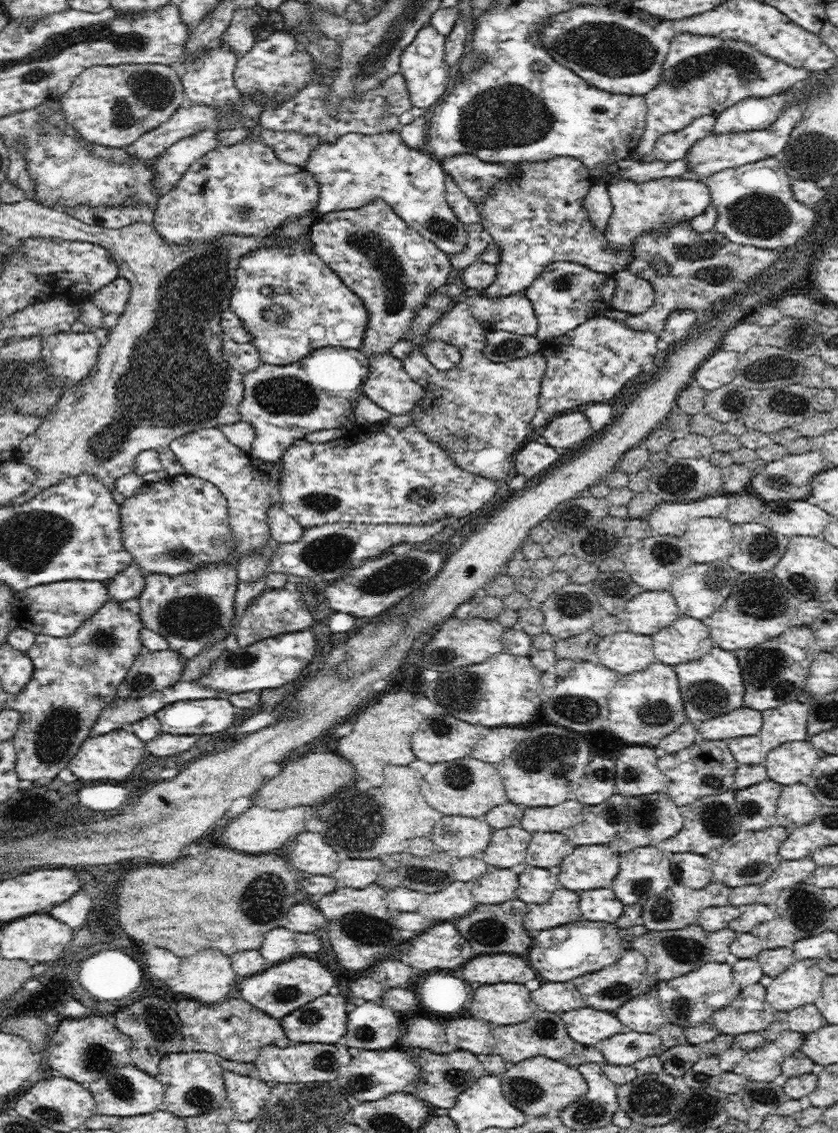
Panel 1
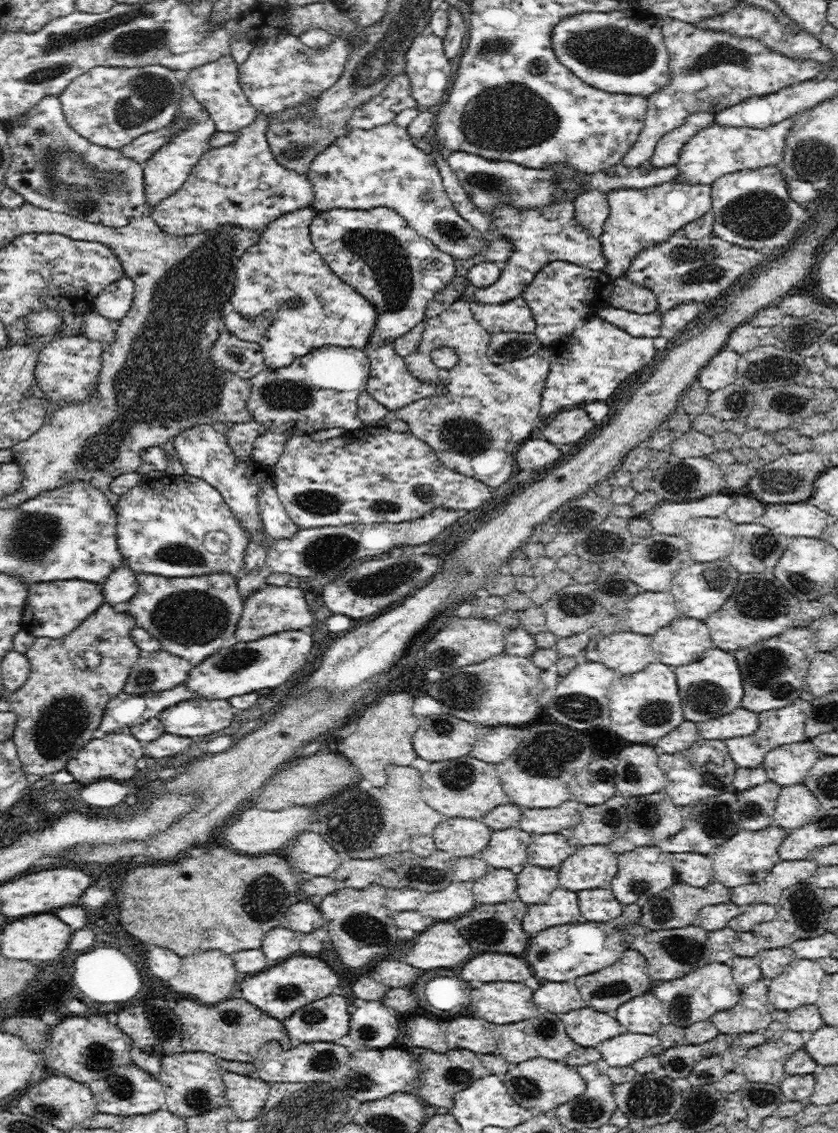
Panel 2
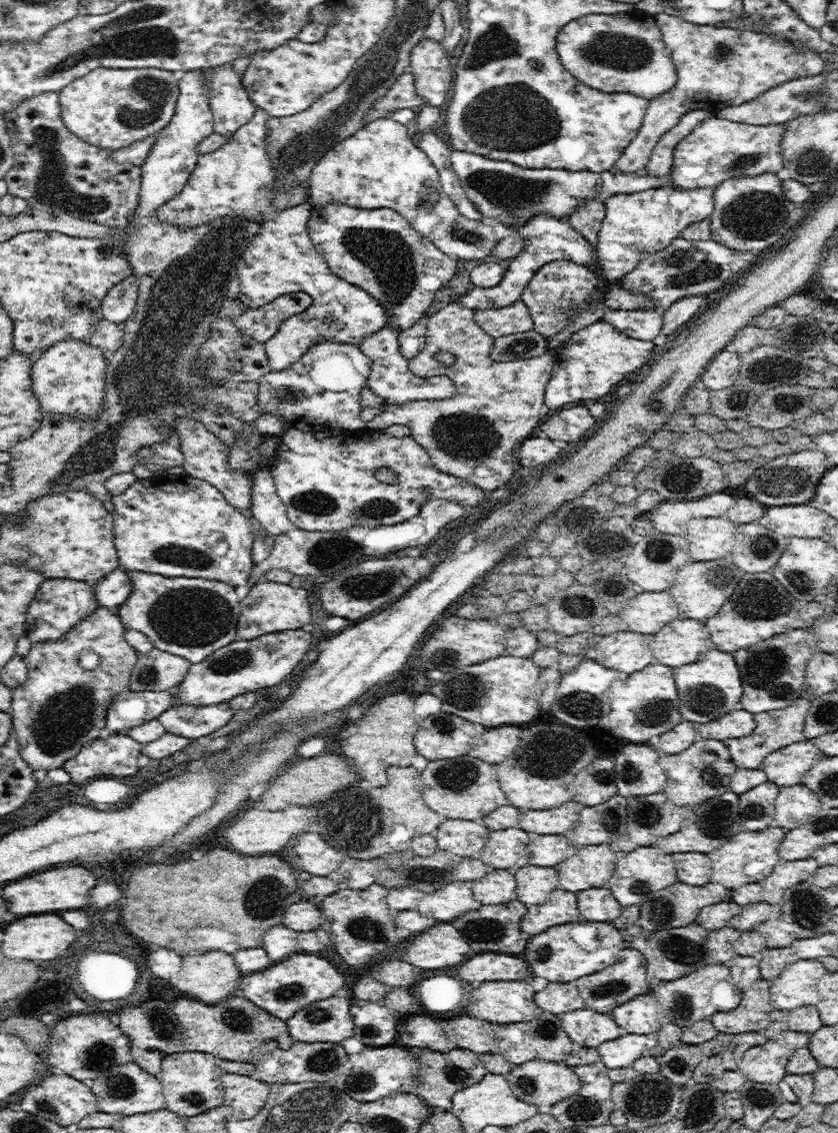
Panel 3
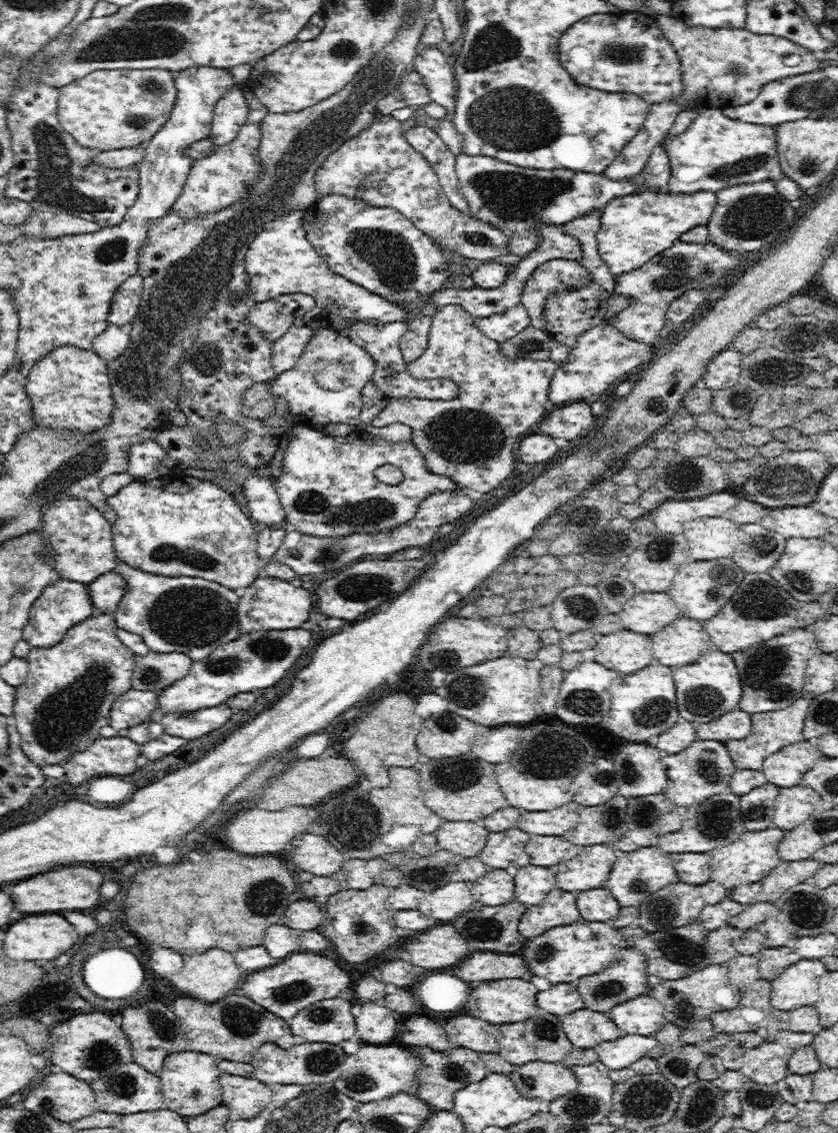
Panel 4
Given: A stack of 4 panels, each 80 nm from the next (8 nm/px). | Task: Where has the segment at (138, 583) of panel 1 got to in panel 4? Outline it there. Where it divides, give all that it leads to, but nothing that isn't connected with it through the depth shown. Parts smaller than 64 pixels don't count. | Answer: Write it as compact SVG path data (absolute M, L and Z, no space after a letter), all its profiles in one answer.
M115 571L106 572L100 578L93 580L87 587L96 608L108 615L116 612L118 603L126 590L126 580Z

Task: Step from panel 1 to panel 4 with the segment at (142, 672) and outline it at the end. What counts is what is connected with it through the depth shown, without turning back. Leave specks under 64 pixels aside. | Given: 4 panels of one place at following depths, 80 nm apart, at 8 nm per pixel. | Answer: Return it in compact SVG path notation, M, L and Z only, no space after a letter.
M150 651L146 656L143 656L141 662L135 664L131 678L132 688L136 691L150 690L160 693L166 687L186 676L192 663L193 660L182 652L162 654L161 652Z

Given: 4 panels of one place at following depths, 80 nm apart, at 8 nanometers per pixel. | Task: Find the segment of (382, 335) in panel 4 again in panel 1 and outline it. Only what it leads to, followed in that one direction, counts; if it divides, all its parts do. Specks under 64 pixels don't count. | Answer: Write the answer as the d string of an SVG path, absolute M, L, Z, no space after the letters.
M390 351L369 358L370 374L362 392L391 413L410 413L425 396L424 387L410 378L403 360L396 359Z

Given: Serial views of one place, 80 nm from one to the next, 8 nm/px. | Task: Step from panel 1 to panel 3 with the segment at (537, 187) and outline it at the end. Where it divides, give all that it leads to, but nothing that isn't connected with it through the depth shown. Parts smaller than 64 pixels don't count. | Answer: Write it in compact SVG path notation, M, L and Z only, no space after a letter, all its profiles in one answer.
M538 212L526 224L522 224L522 226L512 224L512 227L516 233L522 235L524 250L518 256L510 259L502 280L492 287L475 286L468 296L454 293L453 296L450 296L450 303L463 305L464 308L470 309L472 312L505 308L521 299L521 294L543 264L562 259L583 265L590 261L597 262L596 247L590 246L590 243L579 232L576 232L576 229L570 224L569 216L554 219L547 212Z

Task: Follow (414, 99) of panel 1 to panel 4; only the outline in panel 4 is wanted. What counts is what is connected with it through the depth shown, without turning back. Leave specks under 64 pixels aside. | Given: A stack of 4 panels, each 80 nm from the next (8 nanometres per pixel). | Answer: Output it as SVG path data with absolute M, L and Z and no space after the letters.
M437 46L424 47L419 54L415 54L412 68L422 77L422 83L430 91L431 101L453 113L457 100L455 70Z

